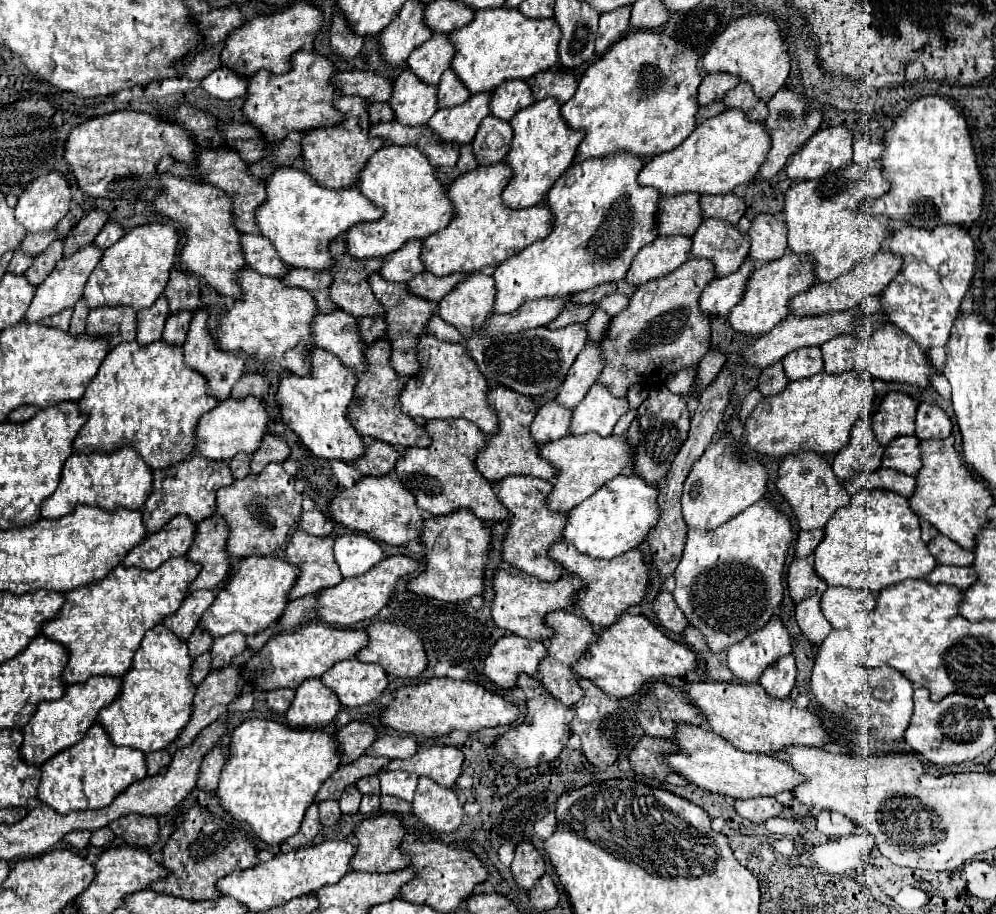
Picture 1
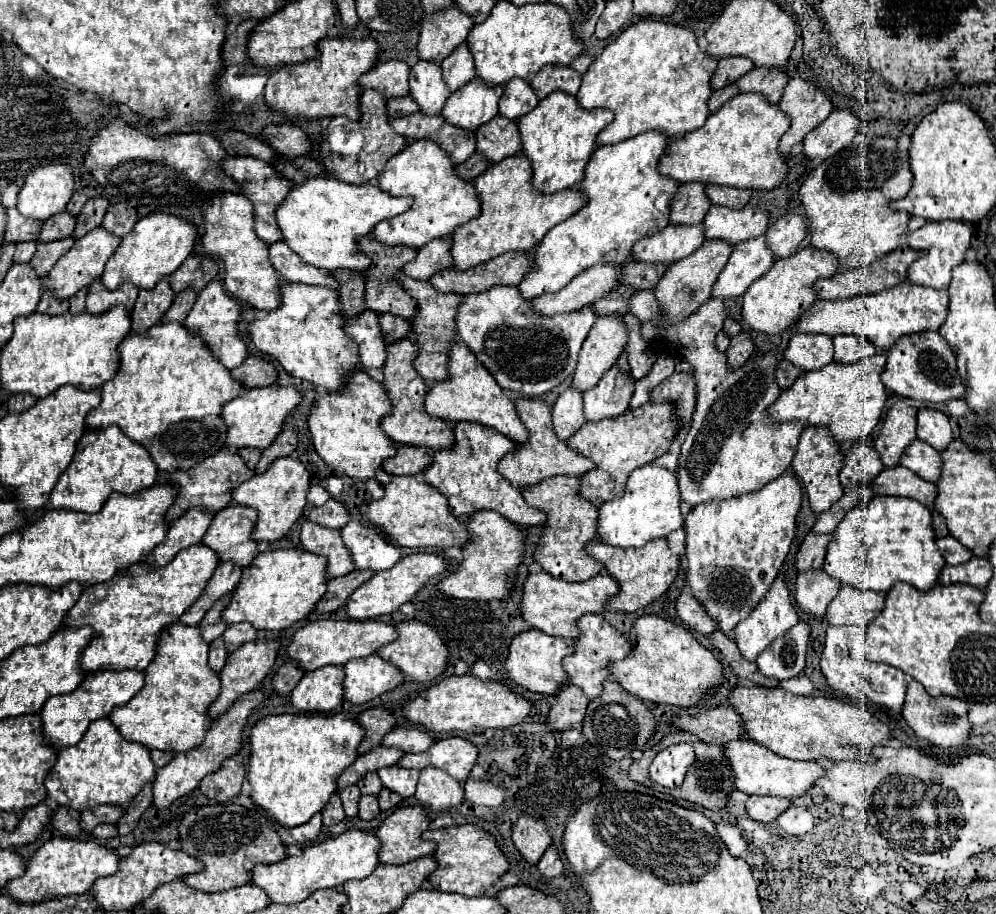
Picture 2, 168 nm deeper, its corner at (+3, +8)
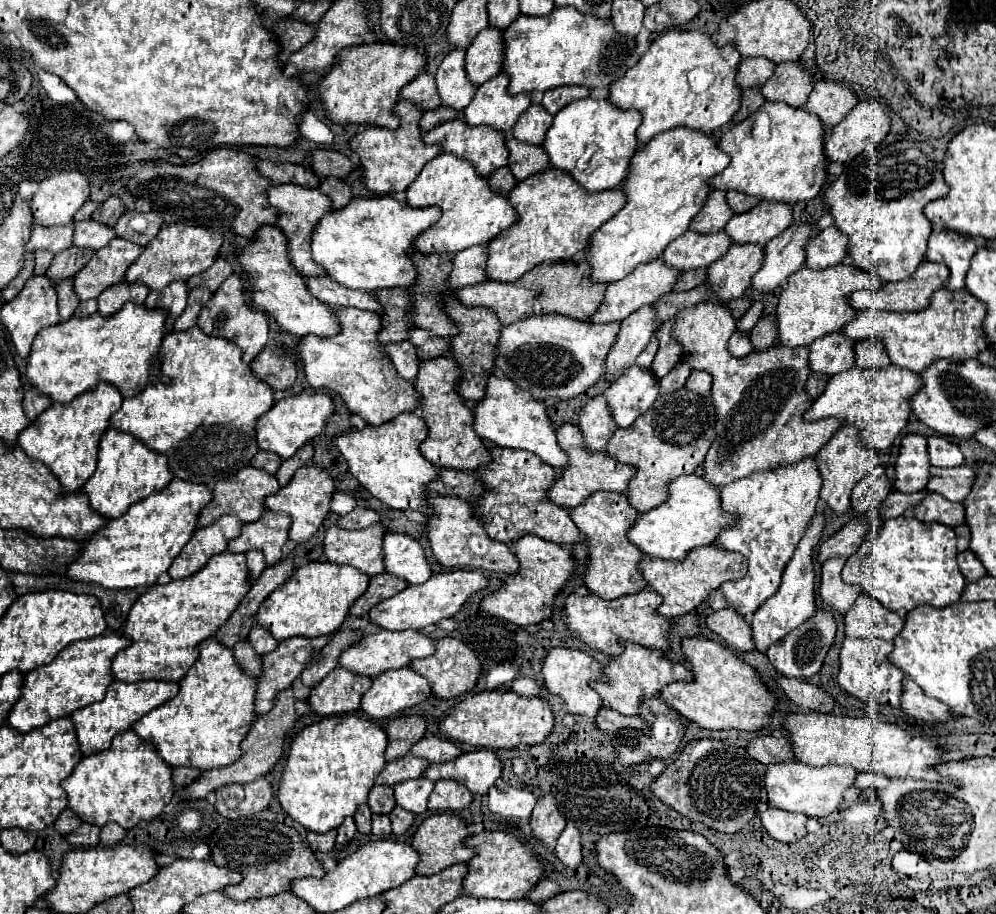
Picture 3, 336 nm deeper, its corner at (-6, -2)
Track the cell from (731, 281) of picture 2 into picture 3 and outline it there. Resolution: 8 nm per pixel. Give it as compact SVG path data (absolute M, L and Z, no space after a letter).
M789 226L767 242L765 258L751 278L751 288L765 294L783 286L785 280L803 266L803 246L811 232L815 232L815 226Z

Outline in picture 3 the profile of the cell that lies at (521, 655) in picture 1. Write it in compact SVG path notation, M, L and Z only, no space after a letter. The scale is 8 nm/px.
M551 648L547 652L547 656L543 658L541 674L543 674L547 692L561 696L571 714L583 714L583 716L593 718L597 714L597 708L603 706L601 698L597 698L597 692L593 692L593 688L589 688L589 680L601 676L601 664L587 652L573 650L573 648Z

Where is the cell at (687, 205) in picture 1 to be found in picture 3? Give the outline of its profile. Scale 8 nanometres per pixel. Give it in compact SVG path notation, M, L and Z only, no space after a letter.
M713 190L709 194L705 206L701 208L701 212L691 220L689 230L701 232L701 234L713 234L713 232L723 230L731 216L733 216L733 212L729 210L729 206L725 202L725 192Z

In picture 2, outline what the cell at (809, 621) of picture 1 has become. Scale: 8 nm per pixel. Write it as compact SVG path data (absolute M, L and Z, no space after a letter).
M822 568L798 574L796 604L812 616L824 616L832 596L838 594L840 582L830 578Z

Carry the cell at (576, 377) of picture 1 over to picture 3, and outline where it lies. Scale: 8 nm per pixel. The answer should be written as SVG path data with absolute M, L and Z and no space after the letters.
M641 306L637 312L629 314L625 320L621 320L617 340L605 358L605 376L603 378L607 382L613 382L629 366L635 364L635 358L645 350L645 346L651 340L651 334L655 332L653 318L655 318L653 308Z

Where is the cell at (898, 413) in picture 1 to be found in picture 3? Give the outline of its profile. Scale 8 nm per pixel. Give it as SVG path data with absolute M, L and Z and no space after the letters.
M905 434L895 462L895 488L899 492L921 492L929 480L927 440L921 434Z

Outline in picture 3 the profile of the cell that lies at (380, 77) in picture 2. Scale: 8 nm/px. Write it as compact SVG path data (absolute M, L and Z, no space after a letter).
M421 72L415 80L405 84L405 88L399 90L401 100L411 100L413 104L419 104L421 110L437 108L439 106L439 96L435 90L435 78L427 72Z

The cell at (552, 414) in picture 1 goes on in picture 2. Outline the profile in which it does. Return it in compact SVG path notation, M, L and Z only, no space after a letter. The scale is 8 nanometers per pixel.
M568 388L560 394L558 402L552 406L554 430L558 438L568 440L572 434L576 434L576 428L580 428L586 422L582 404L582 392L576 388Z

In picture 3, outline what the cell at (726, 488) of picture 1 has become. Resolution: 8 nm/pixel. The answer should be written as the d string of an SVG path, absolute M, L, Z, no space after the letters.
M699 302L691 308L679 310L671 320L671 336L683 346L683 360L695 368L705 370L713 376L713 388L711 388L711 400L715 406L715 438L713 444L705 456L705 462L701 466L701 478L713 484L715 488L725 488L727 484L741 480L755 472L767 472L781 466L791 466L795 462L801 462L807 456L815 456L817 450L821 450L829 436L841 426L841 420L837 418L825 418L819 422L805 422L801 416L809 408L811 400L805 394L805 380L809 376L809 350L807 346L797 348L785 348L781 344L767 348L765 352L751 352L749 356L735 358L729 354L727 344L729 338L735 334L735 318L731 316L727 306L715 304L715 302Z

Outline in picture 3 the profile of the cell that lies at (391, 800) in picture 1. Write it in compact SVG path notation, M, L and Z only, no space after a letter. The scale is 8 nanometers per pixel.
M395 806L393 812L389 814L389 818L391 818L391 824L393 824L393 834L403 834L413 824L415 814L405 810L405 808L401 808L401 806Z

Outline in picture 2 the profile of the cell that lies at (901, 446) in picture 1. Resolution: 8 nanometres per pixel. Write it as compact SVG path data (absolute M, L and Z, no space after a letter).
M914 440L908 446L900 464L928 482L938 482L940 478L940 452L920 440Z

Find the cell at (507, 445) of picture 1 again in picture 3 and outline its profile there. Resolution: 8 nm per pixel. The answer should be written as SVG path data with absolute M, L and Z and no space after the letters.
M563 422L555 430L555 436L557 436L557 444L567 454L569 464L557 470L559 476L553 482L553 488L549 486L549 490L547 490L547 498L551 502L555 502L559 506L565 506L565 508L573 508L573 506L581 504L581 500L585 500L585 496L589 496L589 492L595 492L595 490L625 492L627 480L633 474L633 468L613 460L611 456L605 456L605 452L591 452L589 448L585 448L585 442L581 440L579 428L575 424L571 424L571 422Z

